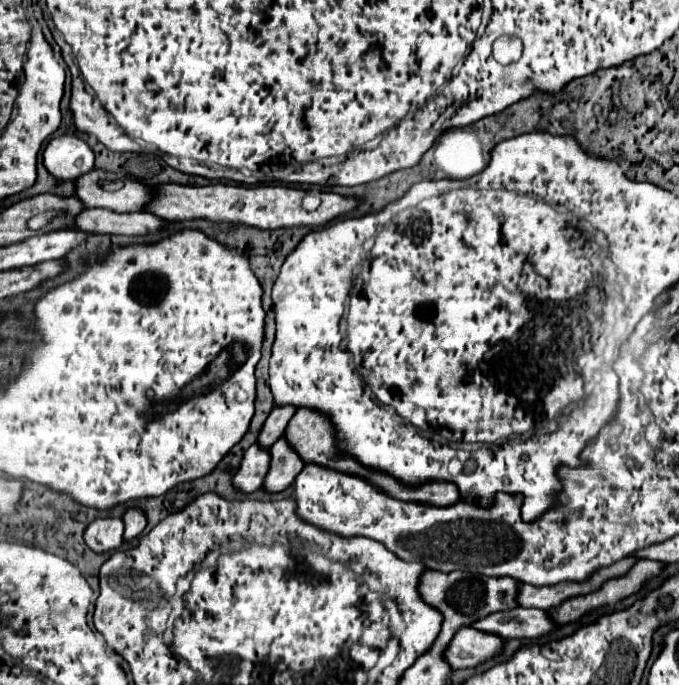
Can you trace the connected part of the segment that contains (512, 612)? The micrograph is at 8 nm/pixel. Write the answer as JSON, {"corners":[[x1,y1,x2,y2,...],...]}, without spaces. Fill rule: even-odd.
{"corners":[[515,607,491,613,485,619,475,621,471,627,499,635,501,639,539,639,551,633,557,625,543,609]]}

